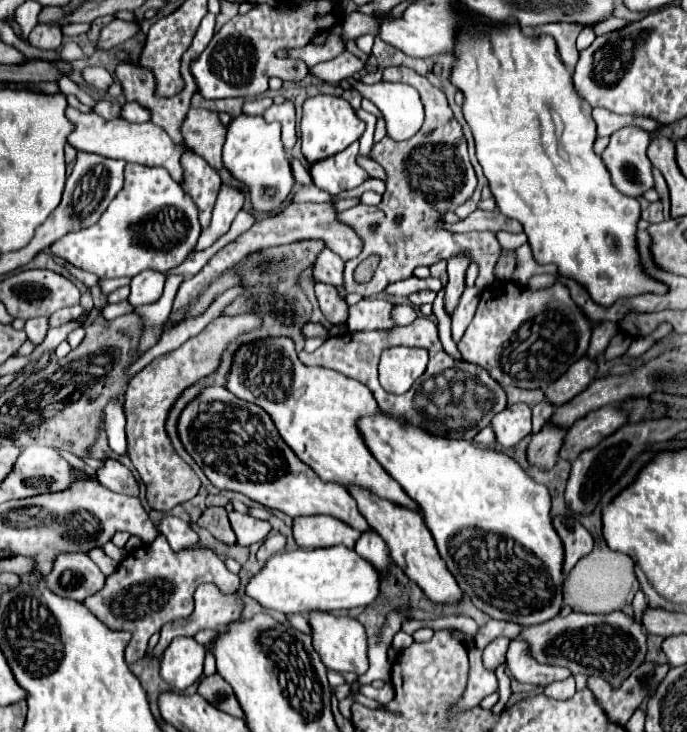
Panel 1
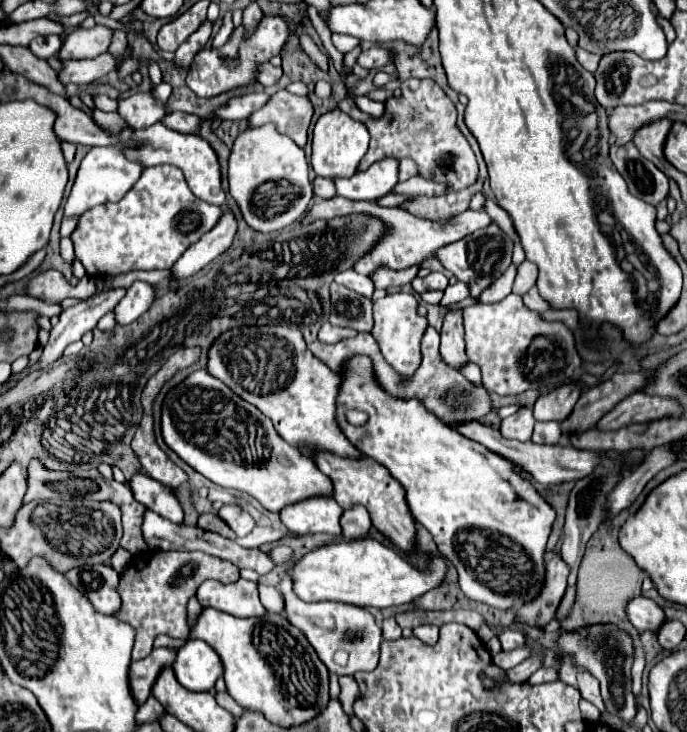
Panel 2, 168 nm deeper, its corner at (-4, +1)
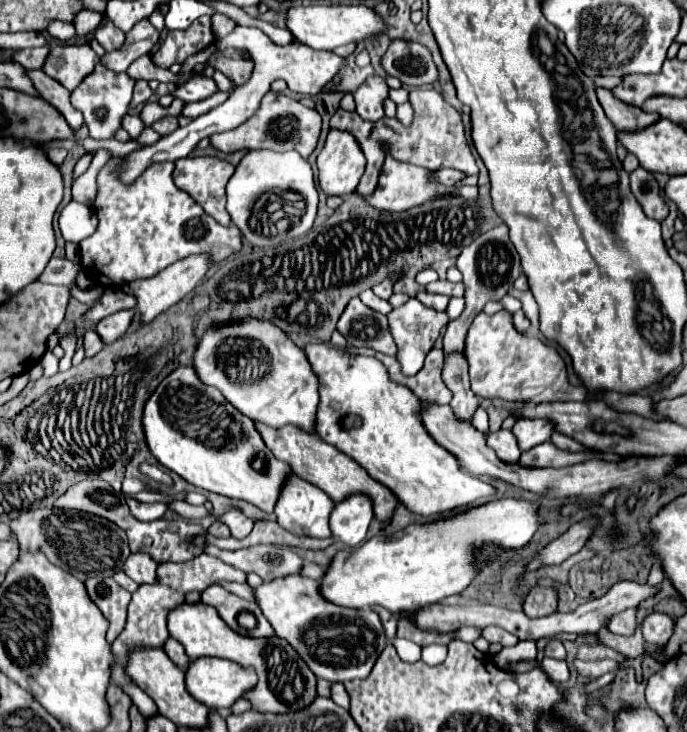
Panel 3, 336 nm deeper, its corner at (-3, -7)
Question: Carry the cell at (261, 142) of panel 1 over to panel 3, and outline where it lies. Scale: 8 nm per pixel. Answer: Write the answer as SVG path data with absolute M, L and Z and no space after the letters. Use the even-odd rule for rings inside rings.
M262 149L262 151L248 151L244 155L244 159L240 161L240 165L236 167L236 173L232 175L232 179L228 181L228 187L226 187L226 197L228 197L228 203L226 203L226 209L232 217L232 223L242 231L244 239L256 247L270 247L270 245L278 245L280 241L286 241L286 239L298 239L302 235L306 235L312 225L314 225L314 219L316 219L316 209L318 209L318 189L316 189L316 183L314 183L314 175L312 175L312 167L306 159L302 159L298 153L294 151L286 151L286 153L276 153L276 151L268 151L268 149ZM272 189L282 189L282 191L296 191L304 197L306 201L306 211L300 219L300 225L294 225L290 227L284 235L276 235L276 237L260 237L256 235L250 225L248 225L248 219L250 219L250 209L254 205L254 201L266 193L266 191L272 191Z

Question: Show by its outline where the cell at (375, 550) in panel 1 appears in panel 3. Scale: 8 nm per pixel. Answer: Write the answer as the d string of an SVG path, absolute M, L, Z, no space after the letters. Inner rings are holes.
M352 493L336 503L330 513L330 531L346 545L360 545L366 539L368 525L374 517L372 501L364 493Z

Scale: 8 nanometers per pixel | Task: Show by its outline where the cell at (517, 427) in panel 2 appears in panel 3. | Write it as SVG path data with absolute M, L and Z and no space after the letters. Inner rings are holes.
M496 431L496 433L490 433L486 437L488 445L494 449L494 453L498 455L500 461L504 463L518 463L518 457L520 457L520 449L518 449L518 443L512 435L512 431Z

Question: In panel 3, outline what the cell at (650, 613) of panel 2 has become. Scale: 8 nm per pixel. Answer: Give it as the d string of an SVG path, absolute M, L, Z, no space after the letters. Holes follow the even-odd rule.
M626 609L622 613L616 613L606 621L606 629L616 635L628 635L628 629L636 629L636 609Z

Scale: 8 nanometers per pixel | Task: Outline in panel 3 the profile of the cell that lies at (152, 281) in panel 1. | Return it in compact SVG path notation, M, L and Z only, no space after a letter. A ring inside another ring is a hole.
M126 309L126 311L118 311L118 313L114 313L114 315L104 317L102 321L98 321L96 333L100 335L102 343L108 345L108 343L116 341L122 333L126 333L126 329L130 327L132 315L134 315L134 309Z

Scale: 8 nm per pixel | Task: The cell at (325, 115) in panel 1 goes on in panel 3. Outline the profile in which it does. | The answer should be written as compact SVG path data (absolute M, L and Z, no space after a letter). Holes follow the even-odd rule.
M332 129L318 155L318 181L326 195L354 193L364 173L366 159L358 141L348 131Z

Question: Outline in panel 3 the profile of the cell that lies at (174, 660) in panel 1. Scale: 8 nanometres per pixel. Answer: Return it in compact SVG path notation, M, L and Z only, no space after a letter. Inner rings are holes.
M200 657L190 663L186 671L186 687L194 699L208 707L224 707L230 709L240 697L244 697L254 685L258 683L258 677L252 667L242 667L238 663L232 663L228 659L214 659L214 657Z

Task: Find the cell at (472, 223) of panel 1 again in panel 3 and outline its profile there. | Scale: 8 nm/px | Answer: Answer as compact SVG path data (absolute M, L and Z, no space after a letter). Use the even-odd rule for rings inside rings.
M390 277L390 279L386 279L386 281L382 281L382 283L375 285L372 288L372 291L374 291L378 297L382 297L382 299L388 300L388 297L393 294L393 286L394 277Z

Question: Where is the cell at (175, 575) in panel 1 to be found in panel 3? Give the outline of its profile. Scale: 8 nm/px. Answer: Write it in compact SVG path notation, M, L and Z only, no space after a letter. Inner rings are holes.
M200 555L184 563L160 563L158 565L158 583L154 585L140 585L138 591L132 595L132 601L128 605L128 621L120 637L112 645L112 653L120 665L128 663L128 653L136 645L148 645L148 647L162 647L166 639L170 637L166 629L166 615L170 609L180 605L184 601L184 595L188 591L204 591L210 587L214 581L226 579L226 581L238 581L246 583L246 573L242 569L226 565L224 561L210 557L210 555Z

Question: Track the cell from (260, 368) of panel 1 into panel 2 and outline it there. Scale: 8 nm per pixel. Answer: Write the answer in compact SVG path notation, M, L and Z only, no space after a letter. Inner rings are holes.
M265 325L265 327L241 327L223 333L209 351L209 373L221 379L233 393L243 397L247 403L255 403L263 415L267 415L277 433L299 451L329 451L347 459L365 459L351 441L343 435L337 423L337 397L341 375L331 373L331 369L319 361L305 345L303 335L295 327Z

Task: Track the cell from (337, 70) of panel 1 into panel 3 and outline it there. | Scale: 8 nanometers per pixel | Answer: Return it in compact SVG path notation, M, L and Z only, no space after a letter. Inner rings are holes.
M394 39L382 57L382 67L404 85L432 85L438 81L432 53L422 43Z

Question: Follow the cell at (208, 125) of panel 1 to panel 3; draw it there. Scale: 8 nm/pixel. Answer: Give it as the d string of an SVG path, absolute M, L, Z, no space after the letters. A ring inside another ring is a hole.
M162 117L152 125L152 129L160 135L170 135L172 131L178 129L178 119L176 117Z

